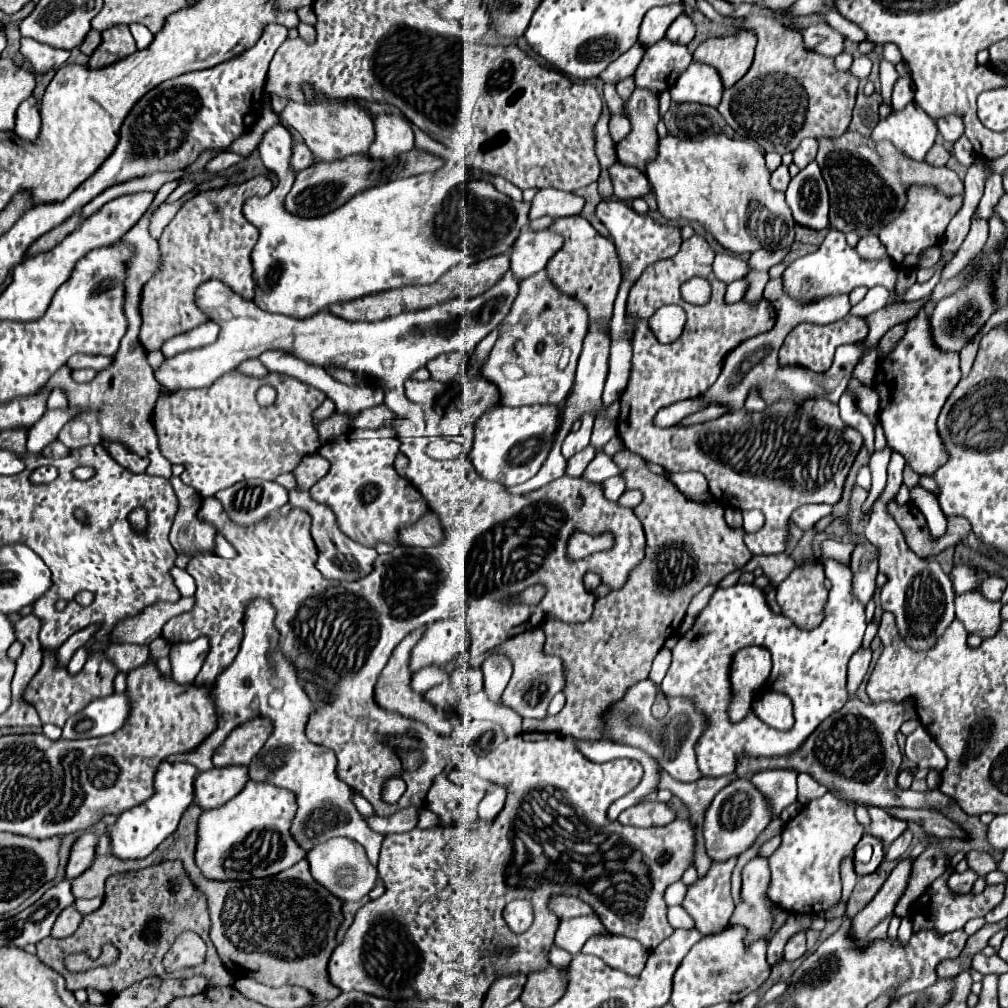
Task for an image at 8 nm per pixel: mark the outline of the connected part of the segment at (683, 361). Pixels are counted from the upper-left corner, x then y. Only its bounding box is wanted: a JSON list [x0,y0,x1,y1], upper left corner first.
[616,234,864,556]

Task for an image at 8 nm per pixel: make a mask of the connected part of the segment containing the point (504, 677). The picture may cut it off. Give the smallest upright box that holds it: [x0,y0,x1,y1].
[482,654,512,704]

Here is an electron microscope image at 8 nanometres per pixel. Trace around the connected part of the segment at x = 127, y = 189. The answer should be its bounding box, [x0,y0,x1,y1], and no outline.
[82,170,188,216]

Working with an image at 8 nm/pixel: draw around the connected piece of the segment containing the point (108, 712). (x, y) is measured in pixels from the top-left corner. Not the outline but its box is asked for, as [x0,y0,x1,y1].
[62,694,130,738]

